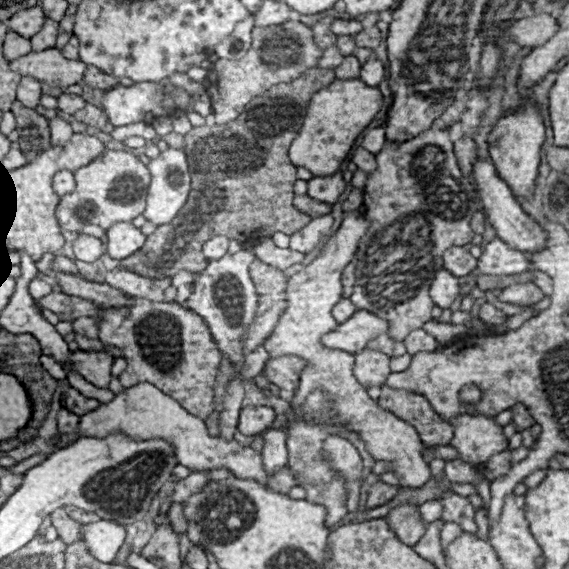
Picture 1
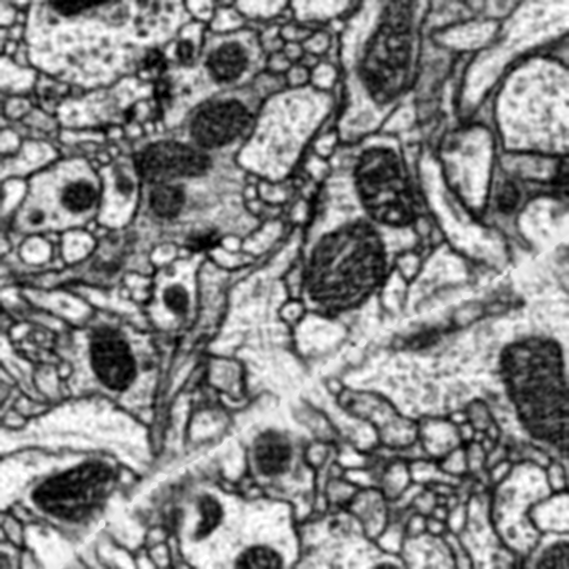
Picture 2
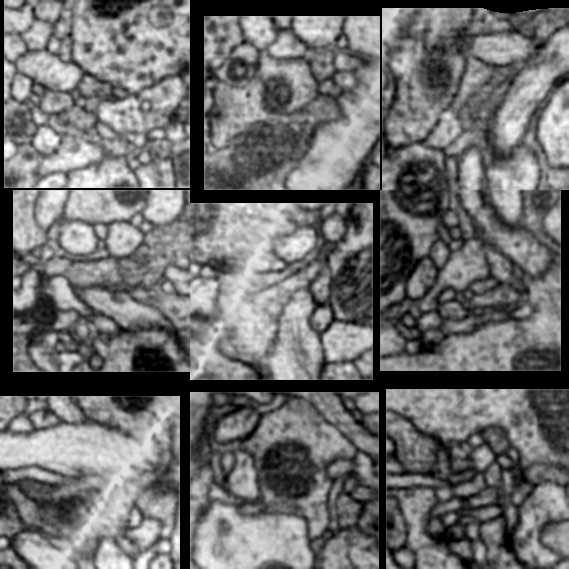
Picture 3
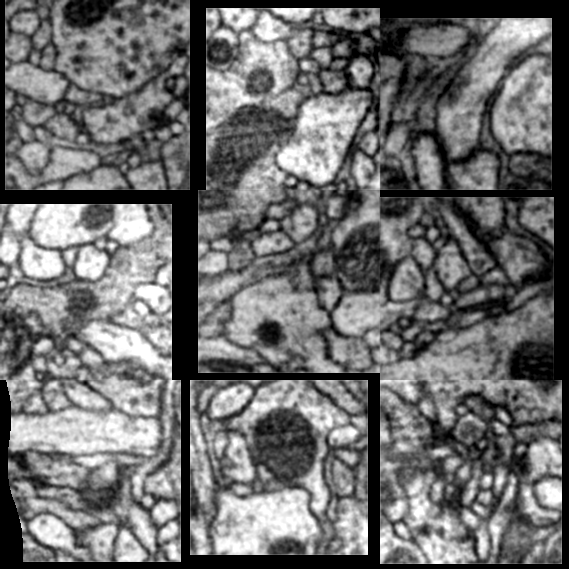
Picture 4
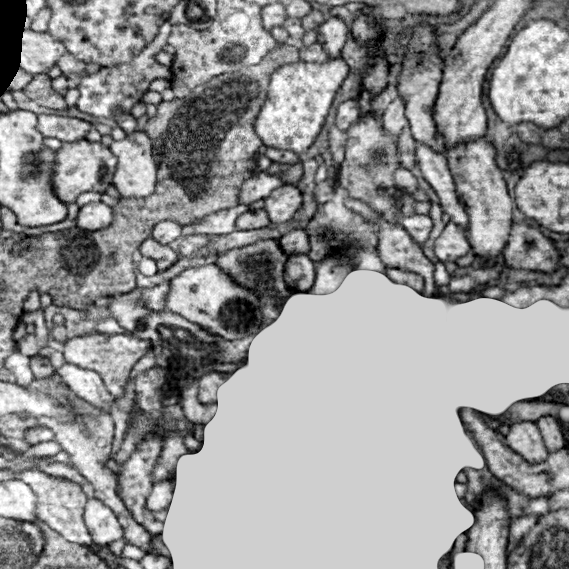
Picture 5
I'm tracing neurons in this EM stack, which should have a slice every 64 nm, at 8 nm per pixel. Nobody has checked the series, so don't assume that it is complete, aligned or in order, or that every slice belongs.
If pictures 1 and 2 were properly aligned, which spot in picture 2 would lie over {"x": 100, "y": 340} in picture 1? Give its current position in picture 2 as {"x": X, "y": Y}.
{"x": 50, "y": 346}

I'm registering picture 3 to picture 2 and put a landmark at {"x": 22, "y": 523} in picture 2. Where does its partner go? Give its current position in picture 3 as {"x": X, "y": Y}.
{"x": 28, "y": 537}

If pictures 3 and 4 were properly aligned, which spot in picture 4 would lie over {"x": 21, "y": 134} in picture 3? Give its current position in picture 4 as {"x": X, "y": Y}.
{"x": 9, "y": 148}

